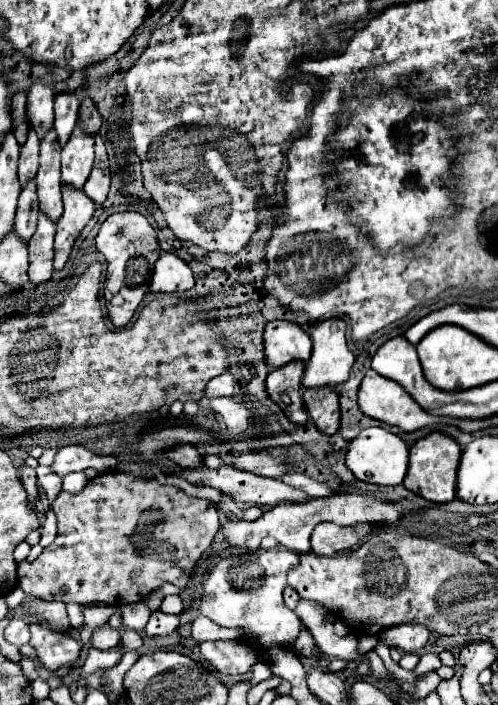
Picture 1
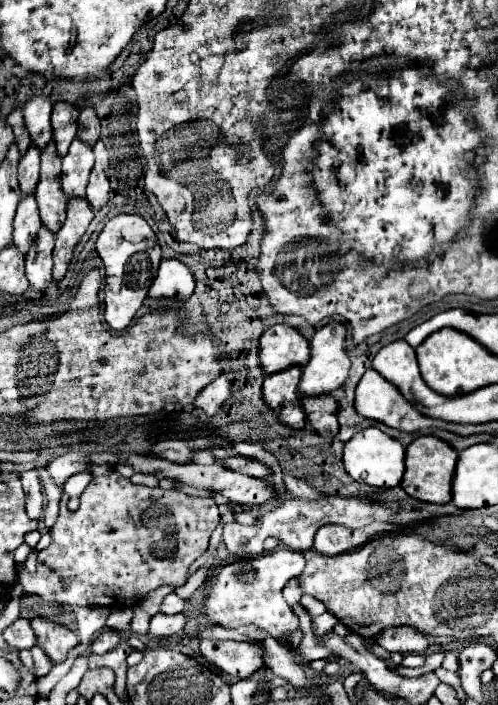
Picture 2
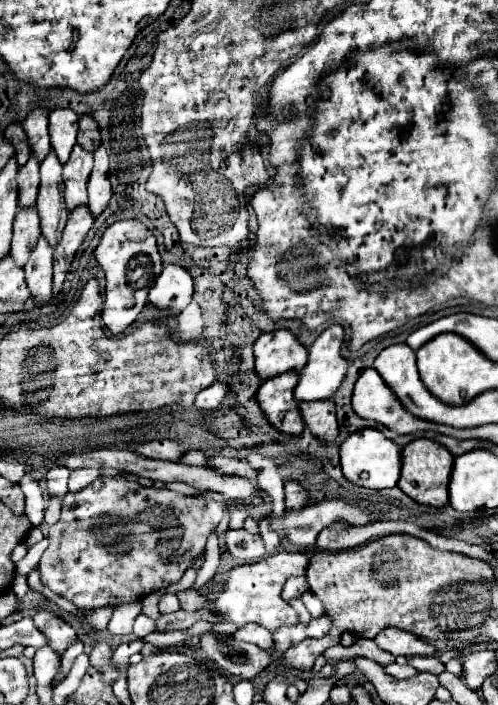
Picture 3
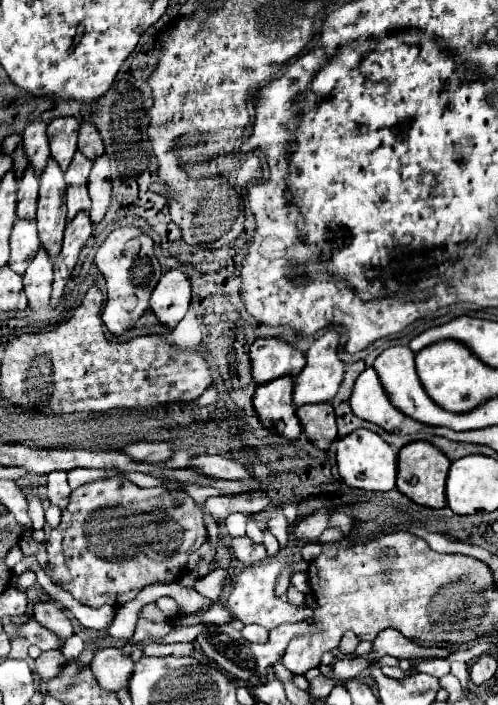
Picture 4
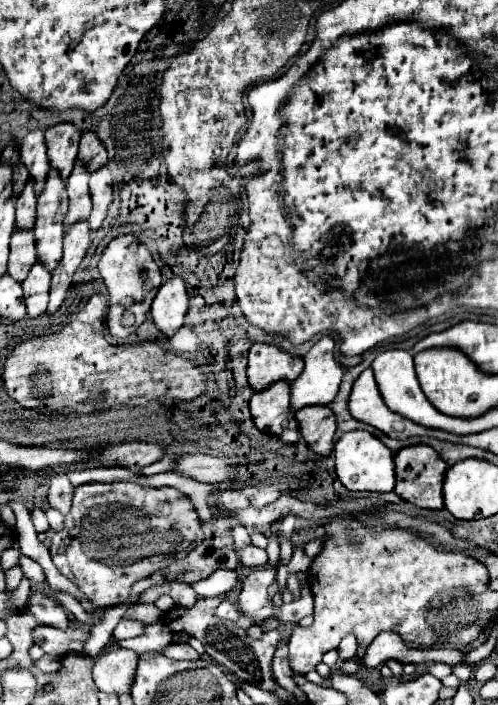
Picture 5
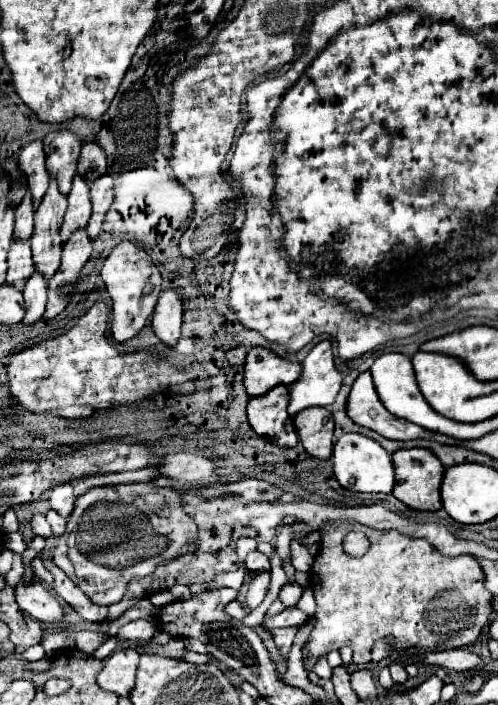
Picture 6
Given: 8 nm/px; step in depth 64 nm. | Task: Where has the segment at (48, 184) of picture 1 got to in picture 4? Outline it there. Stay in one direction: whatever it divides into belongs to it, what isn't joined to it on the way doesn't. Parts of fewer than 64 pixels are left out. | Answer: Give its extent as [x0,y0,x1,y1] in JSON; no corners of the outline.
[38,160,66,260]

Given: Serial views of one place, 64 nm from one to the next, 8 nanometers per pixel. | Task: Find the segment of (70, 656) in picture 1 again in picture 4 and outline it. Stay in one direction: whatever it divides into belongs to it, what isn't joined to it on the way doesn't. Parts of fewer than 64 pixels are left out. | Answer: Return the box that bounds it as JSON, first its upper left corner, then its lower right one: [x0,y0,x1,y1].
[34,602,74,644]

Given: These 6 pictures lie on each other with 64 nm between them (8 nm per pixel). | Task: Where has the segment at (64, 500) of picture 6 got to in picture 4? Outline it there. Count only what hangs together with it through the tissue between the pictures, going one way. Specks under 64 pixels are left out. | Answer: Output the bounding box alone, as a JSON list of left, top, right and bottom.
[46,470,70,508]

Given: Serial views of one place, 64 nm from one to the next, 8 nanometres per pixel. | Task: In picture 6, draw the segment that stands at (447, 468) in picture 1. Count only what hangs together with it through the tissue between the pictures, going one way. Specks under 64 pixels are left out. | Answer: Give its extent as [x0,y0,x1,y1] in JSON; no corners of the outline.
[394,448,444,510]

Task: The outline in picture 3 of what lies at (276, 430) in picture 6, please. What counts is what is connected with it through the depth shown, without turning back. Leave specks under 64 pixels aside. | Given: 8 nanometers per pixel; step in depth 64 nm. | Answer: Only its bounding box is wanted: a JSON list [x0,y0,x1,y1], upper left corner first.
[256,370,304,434]

